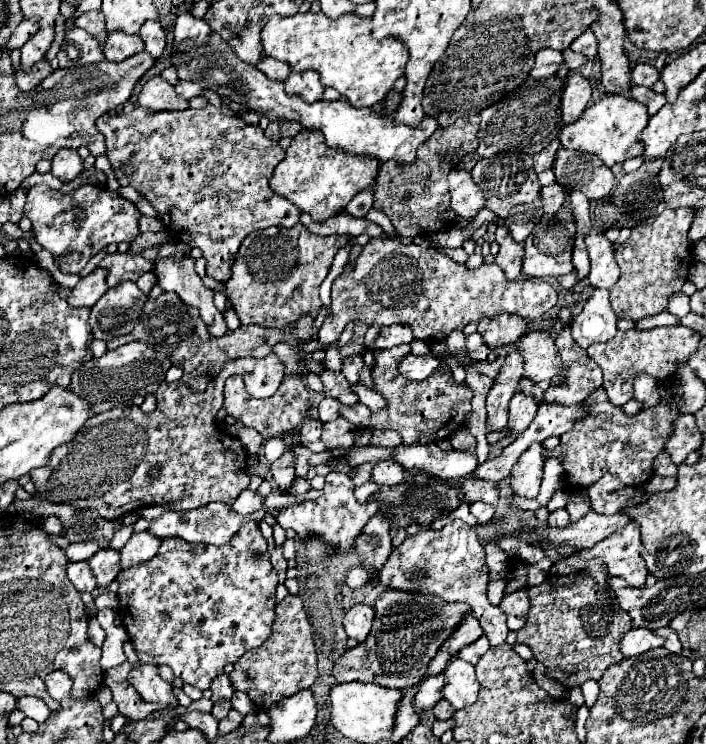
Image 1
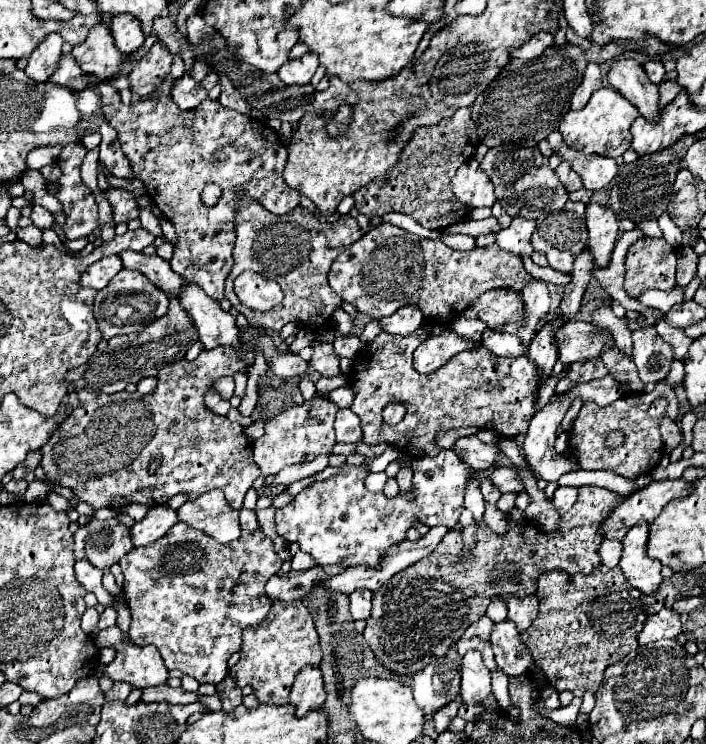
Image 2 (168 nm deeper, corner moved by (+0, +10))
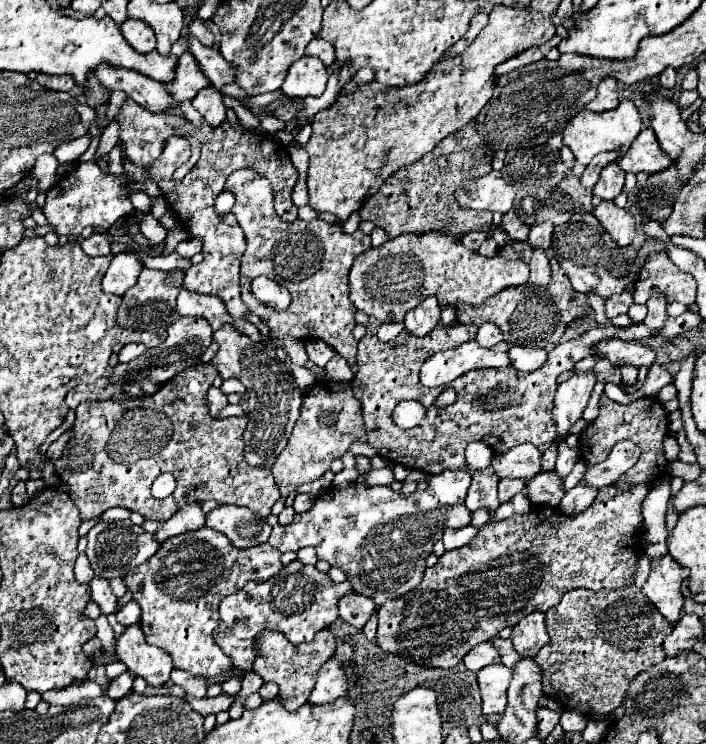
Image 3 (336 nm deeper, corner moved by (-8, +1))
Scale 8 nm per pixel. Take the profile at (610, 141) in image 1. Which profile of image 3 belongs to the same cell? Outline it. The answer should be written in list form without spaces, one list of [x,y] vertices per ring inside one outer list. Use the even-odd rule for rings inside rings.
[[[621,99],[619,107],[611,109],[611,111],[603,111],[603,113],[591,113],[587,109],[579,111],[571,119],[567,129],[563,131],[563,143],[573,151],[575,159],[579,163],[587,165],[597,153],[603,153],[603,151],[617,151],[619,155],[627,153],[627,149],[631,147],[631,143],[635,141],[639,131],[641,131],[641,115],[639,115],[635,103],[629,99]]]

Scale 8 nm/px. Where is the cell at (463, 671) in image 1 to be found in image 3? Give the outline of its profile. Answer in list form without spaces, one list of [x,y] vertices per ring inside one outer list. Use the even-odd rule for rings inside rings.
[[[487,665],[477,671],[479,691],[481,691],[481,711],[483,713],[503,713],[507,705],[507,687],[511,681],[511,669],[505,665]]]

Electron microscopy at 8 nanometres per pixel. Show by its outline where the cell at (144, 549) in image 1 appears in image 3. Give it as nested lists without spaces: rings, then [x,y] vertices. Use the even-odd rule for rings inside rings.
[[[191,503],[187,507],[181,507],[171,519],[161,523],[159,531],[155,531],[155,541],[163,543],[169,537],[187,533],[187,531],[197,531],[205,525],[205,513],[201,511],[199,503]]]

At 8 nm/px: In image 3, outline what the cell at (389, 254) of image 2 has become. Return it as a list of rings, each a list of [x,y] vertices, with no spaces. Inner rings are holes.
[[[399,235],[381,247],[373,247],[359,255],[349,271],[349,299],[355,309],[373,315],[381,323],[403,321],[405,313],[415,309],[427,297],[437,297],[439,307],[479,305],[487,297],[507,289],[527,285],[529,267],[523,259],[503,259],[499,253],[493,257],[469,251],[447,235]]]

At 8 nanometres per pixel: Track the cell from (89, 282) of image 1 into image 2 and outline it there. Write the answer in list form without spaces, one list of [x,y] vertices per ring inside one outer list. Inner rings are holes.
[[[107,256],[107,258],[101,258],[99,262],[91,264],[83,276],[81,276],[81,286],[85,288],[95,288],[95,290],[103,290],[109,280],[123,268],[121,264],[121,258],[119,256]]]

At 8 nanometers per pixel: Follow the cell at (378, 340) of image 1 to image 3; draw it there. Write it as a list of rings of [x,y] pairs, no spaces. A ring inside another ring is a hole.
[[[425,299],[419,307],[415,307],[415,311],[409,311],[405,315],[405,329],[415,337],[425,337],[439,323],[439,317],[441,309],[437,299]]]

